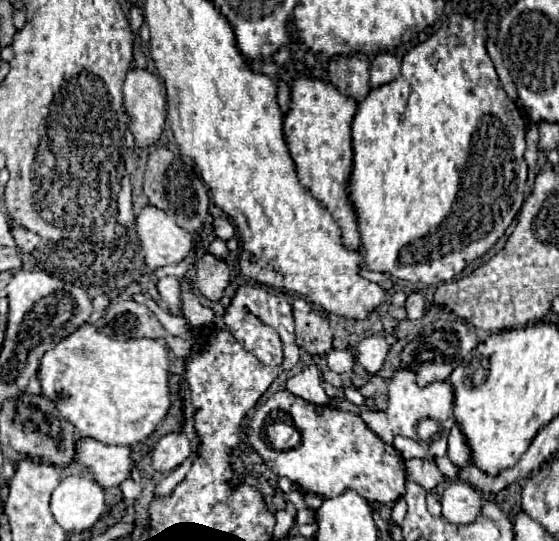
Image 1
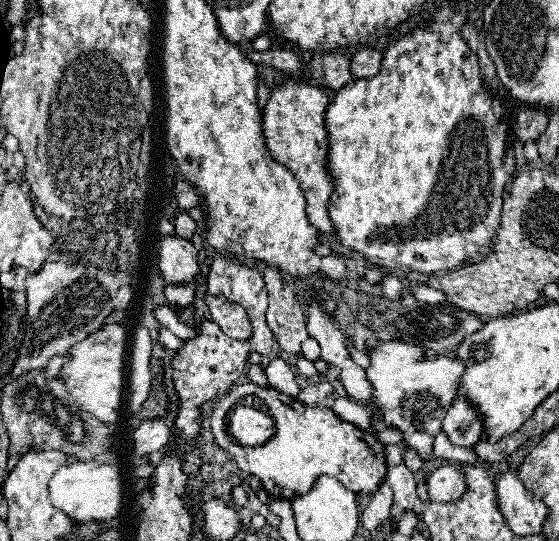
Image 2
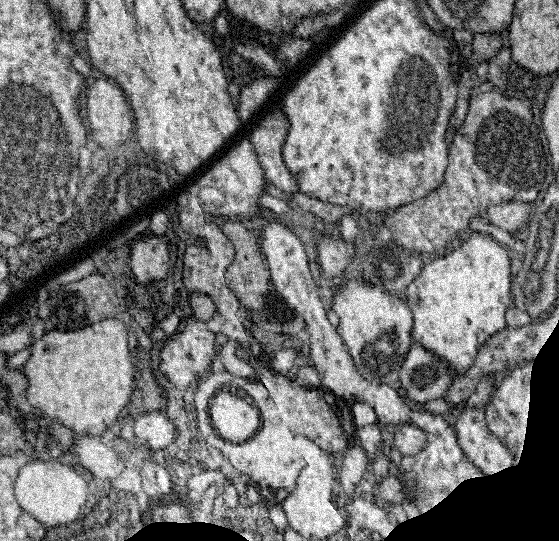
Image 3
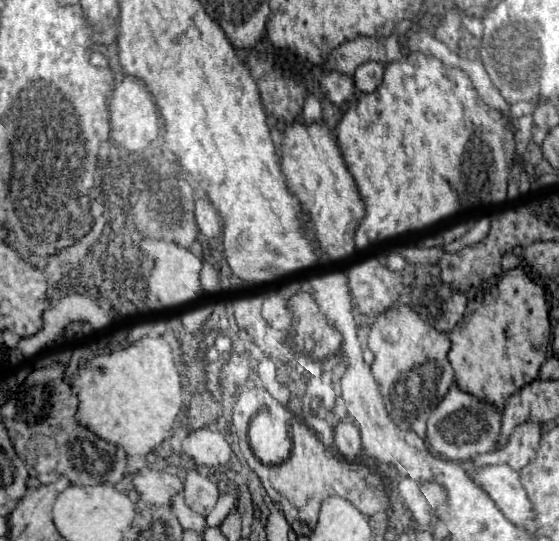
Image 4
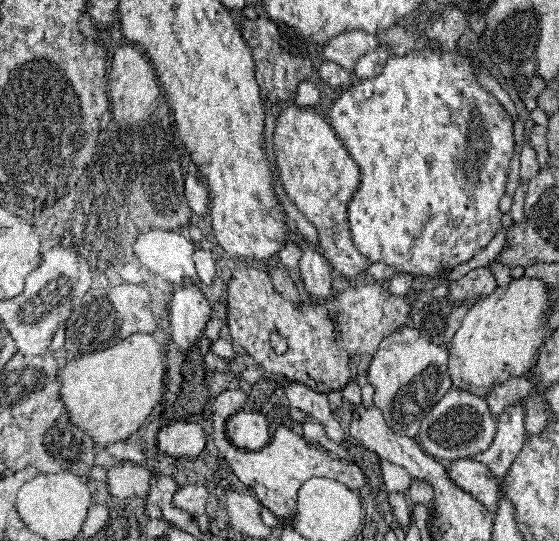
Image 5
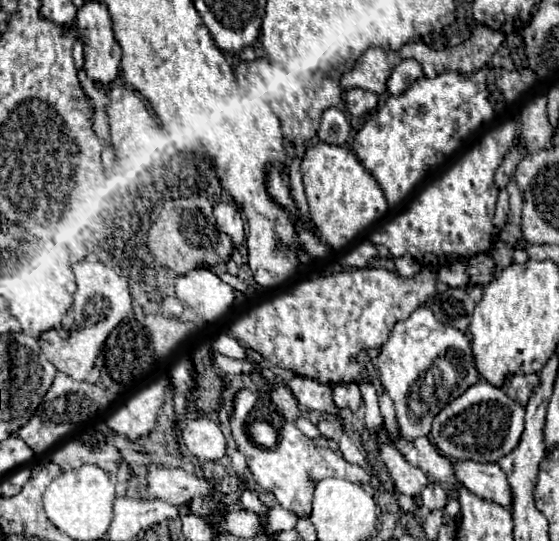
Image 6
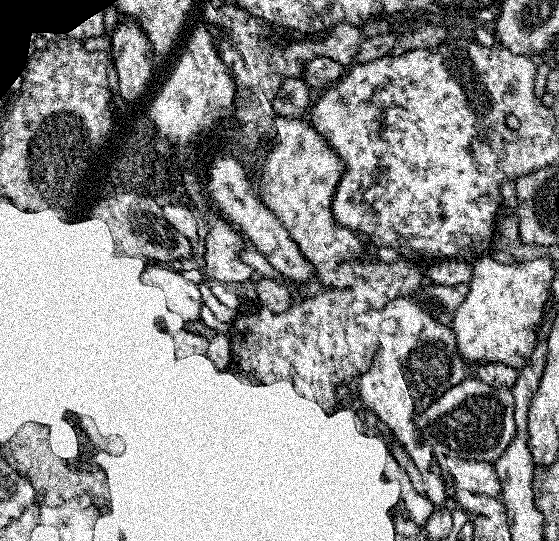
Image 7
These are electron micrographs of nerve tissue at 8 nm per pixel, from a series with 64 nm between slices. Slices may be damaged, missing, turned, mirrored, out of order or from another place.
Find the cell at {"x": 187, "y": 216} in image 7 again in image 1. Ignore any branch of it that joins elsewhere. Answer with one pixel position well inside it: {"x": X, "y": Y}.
{"x": 224, "y": 229}

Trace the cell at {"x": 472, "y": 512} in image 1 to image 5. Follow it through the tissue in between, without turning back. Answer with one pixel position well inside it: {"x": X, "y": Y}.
{"x": 420, "y": 492}

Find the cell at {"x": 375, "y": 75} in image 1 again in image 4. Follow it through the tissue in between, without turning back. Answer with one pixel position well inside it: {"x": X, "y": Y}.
{"x": 372, "y": 74}

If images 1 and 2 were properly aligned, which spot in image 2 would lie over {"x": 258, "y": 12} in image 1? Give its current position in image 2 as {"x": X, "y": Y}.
{"x": 235, "y": 1}

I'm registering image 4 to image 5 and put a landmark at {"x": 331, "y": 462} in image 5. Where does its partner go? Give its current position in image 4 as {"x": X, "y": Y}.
{"x": 341, "y": 477}

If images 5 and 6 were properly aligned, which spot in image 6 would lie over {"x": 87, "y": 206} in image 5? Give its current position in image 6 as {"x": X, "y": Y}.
{"x": 109, "y": 224}

